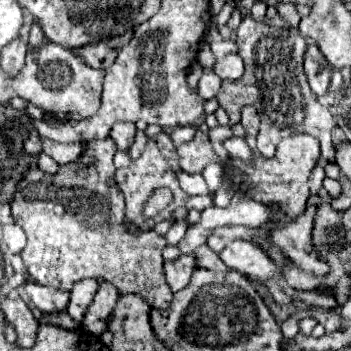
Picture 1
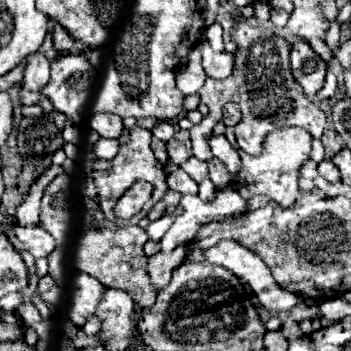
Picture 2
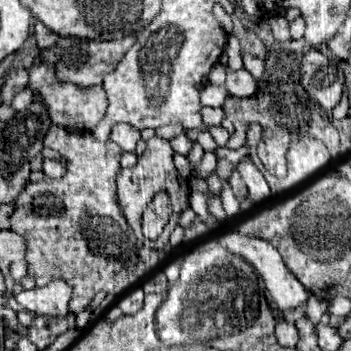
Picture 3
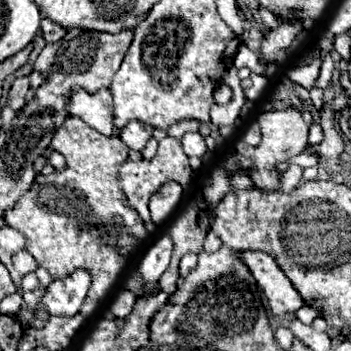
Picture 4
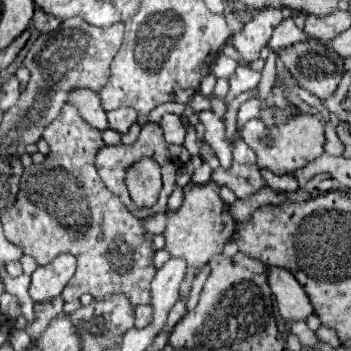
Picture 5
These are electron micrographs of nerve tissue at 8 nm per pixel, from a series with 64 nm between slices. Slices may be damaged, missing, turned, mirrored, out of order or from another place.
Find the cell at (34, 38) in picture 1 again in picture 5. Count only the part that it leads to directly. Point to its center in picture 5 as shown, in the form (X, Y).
(43, 22)

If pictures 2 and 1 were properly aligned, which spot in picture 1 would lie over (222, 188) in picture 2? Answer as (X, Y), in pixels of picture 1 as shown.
(237, 192)

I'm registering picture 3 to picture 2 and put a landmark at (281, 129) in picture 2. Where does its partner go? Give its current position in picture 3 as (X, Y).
(300, 147)

